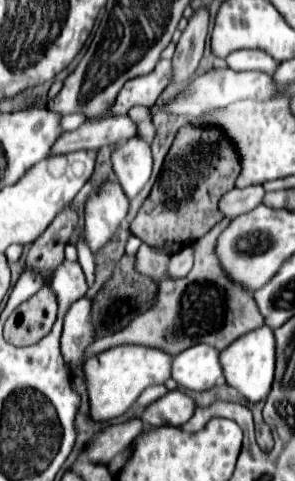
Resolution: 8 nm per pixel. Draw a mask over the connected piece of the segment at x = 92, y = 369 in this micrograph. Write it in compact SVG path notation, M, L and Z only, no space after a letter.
M115 346L85 360L83 376L89 394L91 420L109 422L123 416L145 388L153 384L163 384L167 378L171 378L171 360L173 356L165 354L163 350L143 346Z

